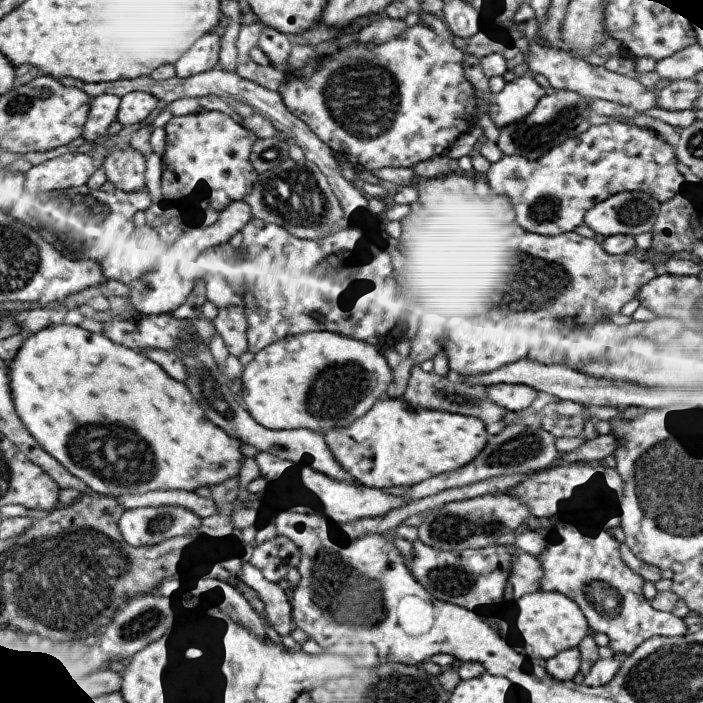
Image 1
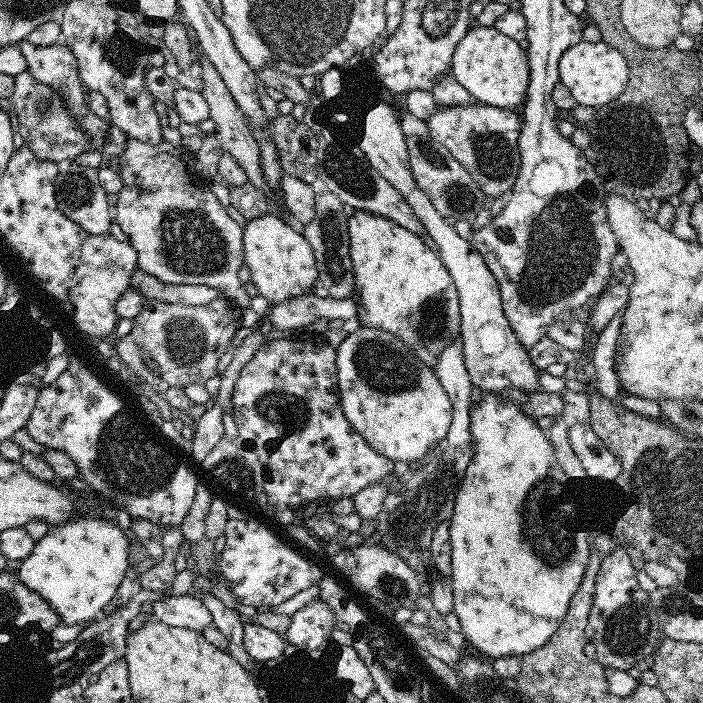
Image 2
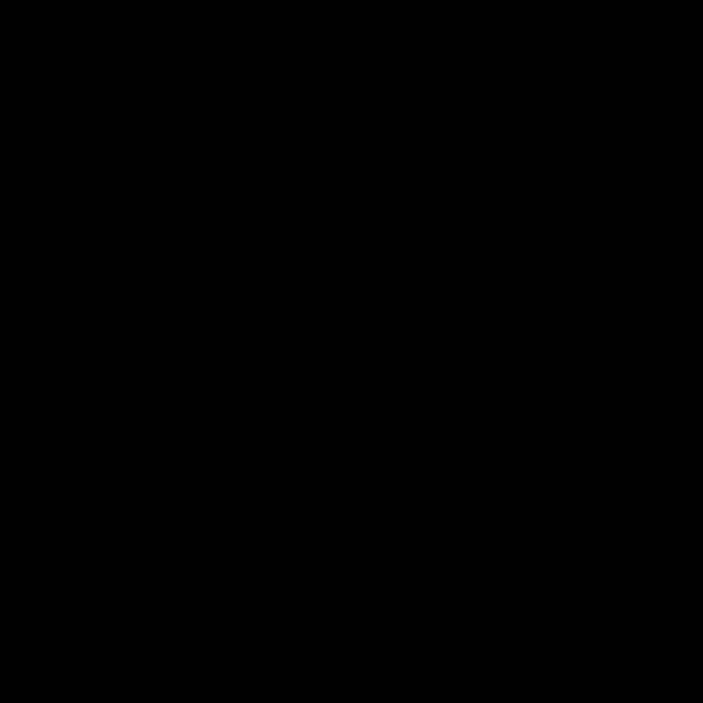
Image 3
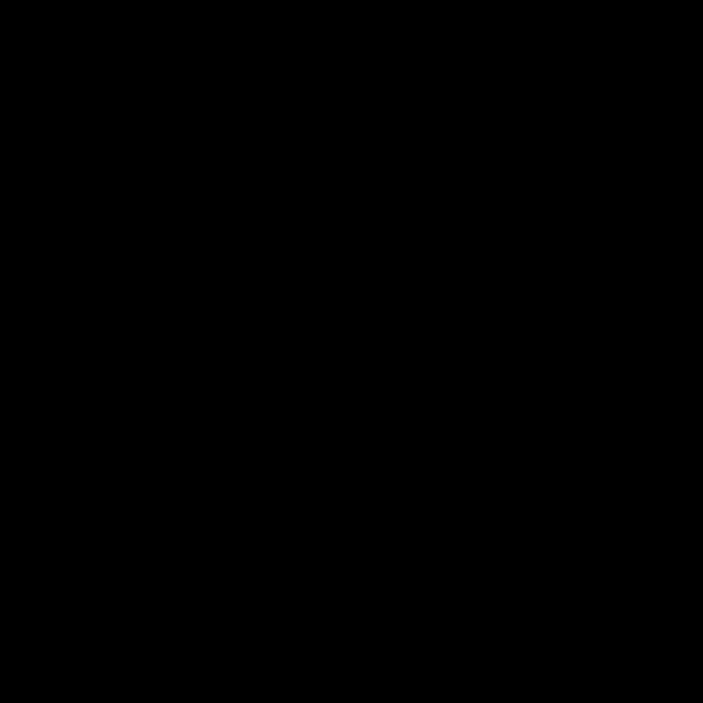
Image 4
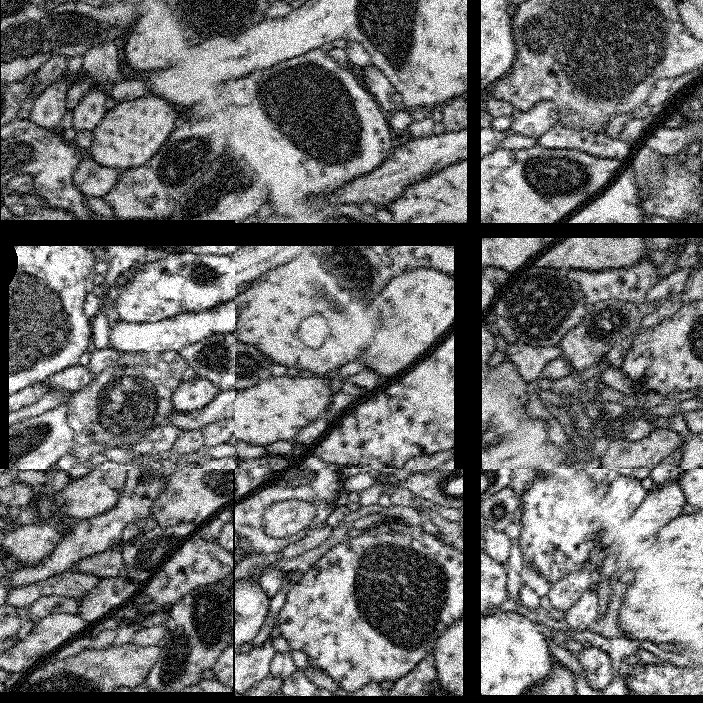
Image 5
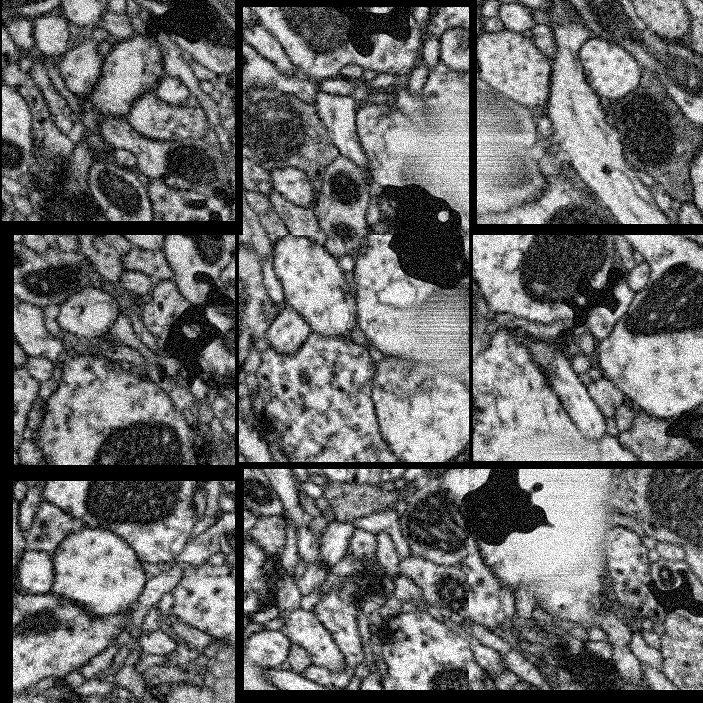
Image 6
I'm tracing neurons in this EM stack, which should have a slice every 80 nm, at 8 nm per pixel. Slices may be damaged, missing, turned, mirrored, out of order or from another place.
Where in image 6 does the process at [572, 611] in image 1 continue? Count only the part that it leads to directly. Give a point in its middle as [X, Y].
[509, 63]

